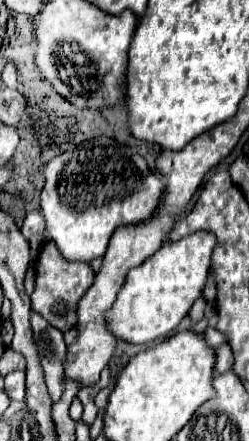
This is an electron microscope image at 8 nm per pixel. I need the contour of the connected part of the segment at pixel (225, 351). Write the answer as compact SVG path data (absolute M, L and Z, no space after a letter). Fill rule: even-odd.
M223 344L219 348L215 348L217 352L217 366L215 366L215 374L225 374L225 372L231 372L233 370L233 350L229 344Z

